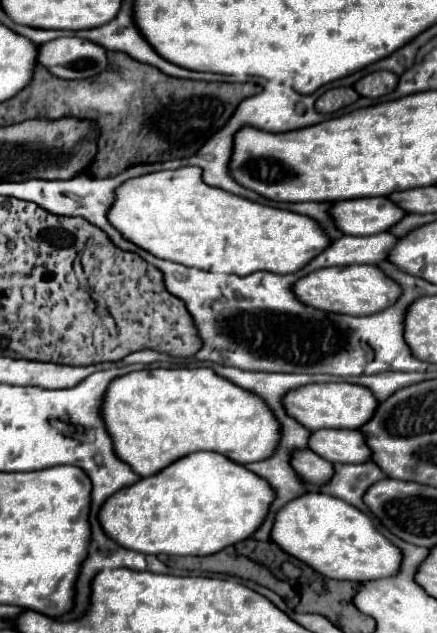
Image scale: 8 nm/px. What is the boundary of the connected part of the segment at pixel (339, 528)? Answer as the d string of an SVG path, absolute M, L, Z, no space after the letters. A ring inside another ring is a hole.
M304 493L296 499L288 501L284 507L280 507L276 511L270 537L284 553L300 559L302 563L306 563L308 567L312 567L314 571L318 571L324 577L340 579L340 581L358 581L358 583L362 583L362 581L394 575L400 567L400 557L402 557L400 549L394 547L374 527L372 519L368 515L364 515L362 511L352 507L350 503L344 503L344 501L340 501L332 495L324 495L324 493Z

